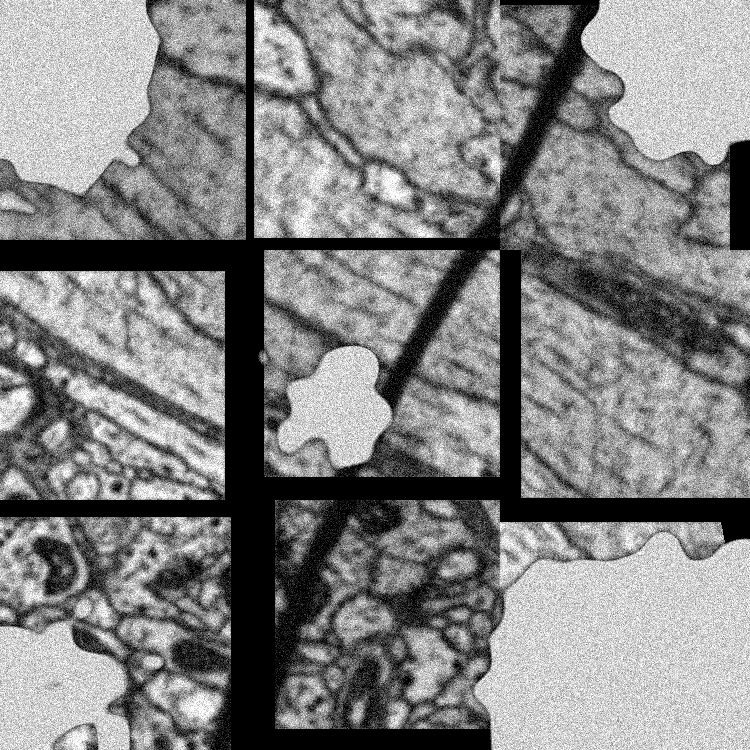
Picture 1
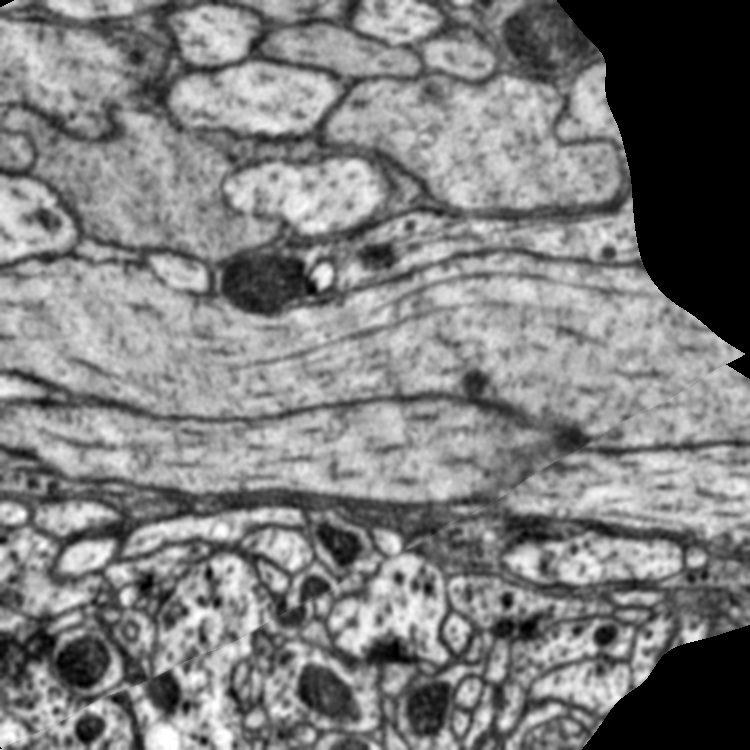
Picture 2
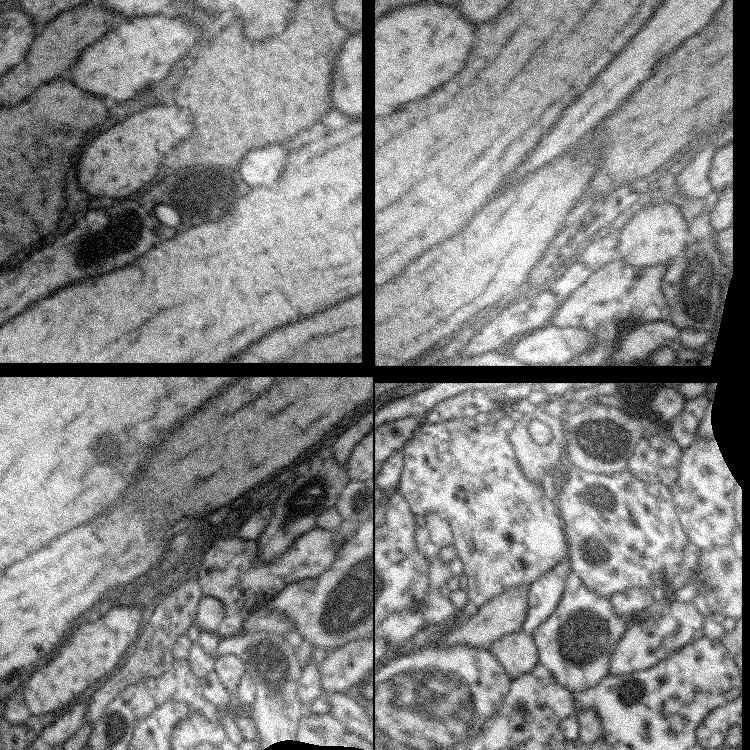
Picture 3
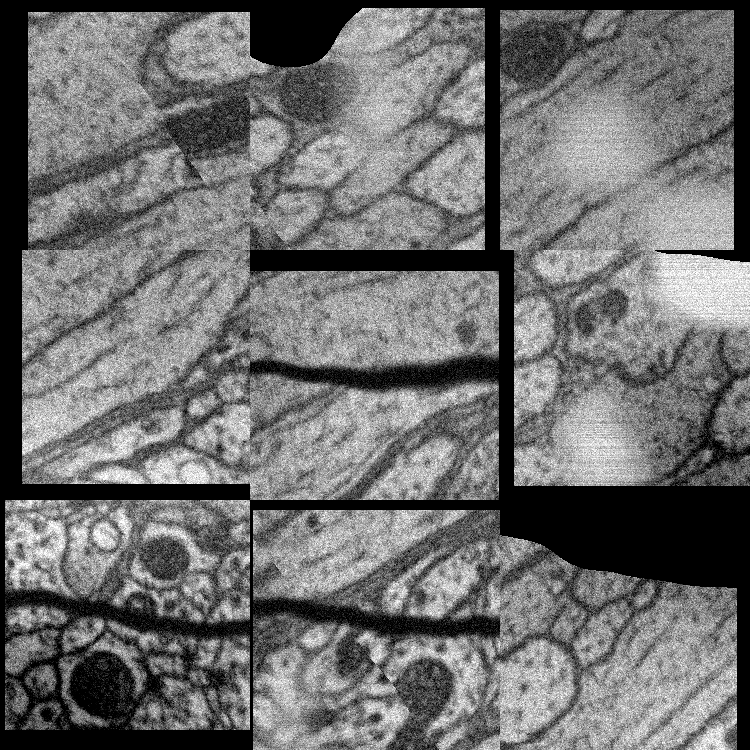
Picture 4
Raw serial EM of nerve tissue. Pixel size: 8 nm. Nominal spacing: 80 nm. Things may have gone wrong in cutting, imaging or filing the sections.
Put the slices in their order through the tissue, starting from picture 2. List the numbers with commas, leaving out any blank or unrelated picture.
2, 3, 4, 1

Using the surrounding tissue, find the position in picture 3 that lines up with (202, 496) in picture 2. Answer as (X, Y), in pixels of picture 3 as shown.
(405, 360)

